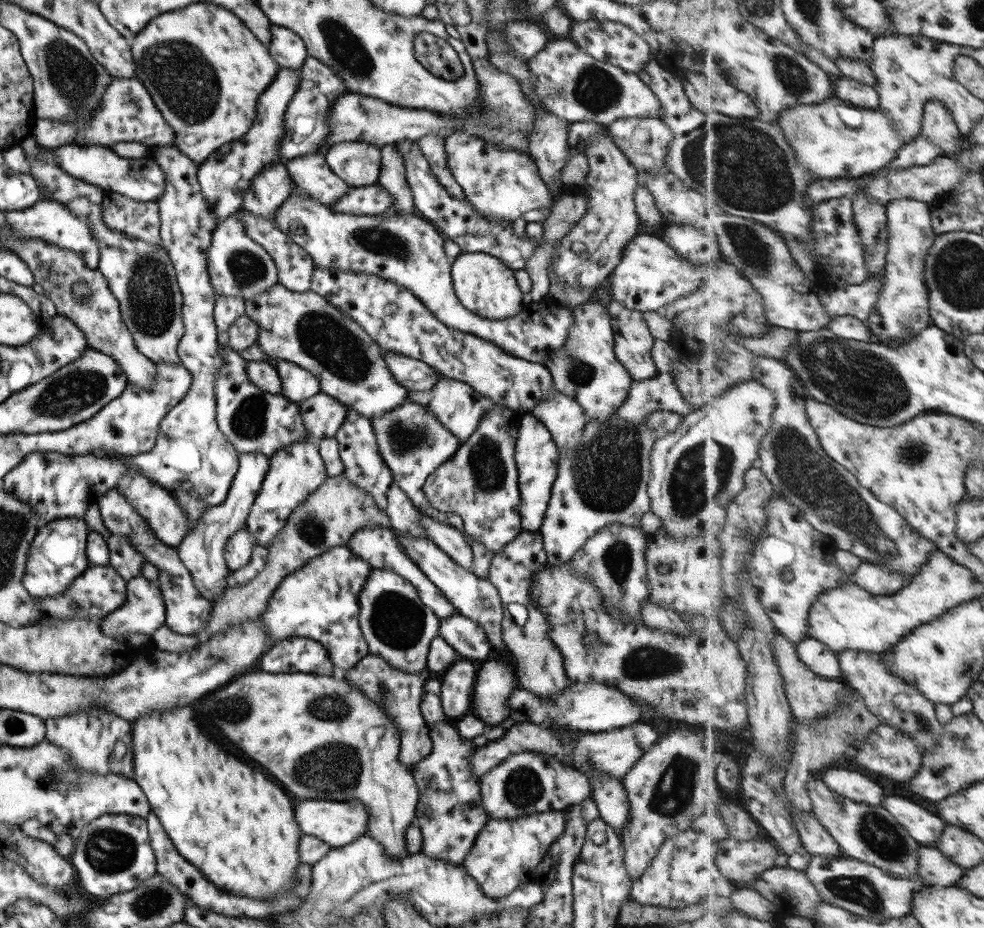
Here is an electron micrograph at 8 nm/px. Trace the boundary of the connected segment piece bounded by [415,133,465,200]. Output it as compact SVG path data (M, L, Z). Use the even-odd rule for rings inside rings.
M426 133L426 135L418 139L415 144L420 146L420 150L422 150L422 154L426 157L434 176L436 176L438 182L450 193L450 196L458 200L464 199L464 191L458 182L456 182L446 162L444 137L440 137L434 133Z

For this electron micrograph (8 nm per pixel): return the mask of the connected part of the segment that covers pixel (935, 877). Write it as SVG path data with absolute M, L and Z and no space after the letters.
M938 848L922 850L920 858L920 876L928 880L928 884L942 884L942 886L956 886L964 874L968 874L966 867L956 864Z

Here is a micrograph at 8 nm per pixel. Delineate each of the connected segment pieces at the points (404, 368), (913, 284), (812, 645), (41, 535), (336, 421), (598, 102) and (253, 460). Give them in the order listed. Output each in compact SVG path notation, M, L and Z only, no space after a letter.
M382 351L382 358L396 382L409 391L428 391L440 379L440 374L421 360L392 351Z
M904 198L896 199L888 206L889 210L889 229L890 229L890 248L888 254L888 264L886 274L886 286L880 296L880 302L876 310L867 321L870 328L874 328L873 334L880 340L886 342L896 342L902 338L902 344L912 340L914 336L920 335L922 331L930 328L934 323L934 316L930 312L930 286L928 286L928 257L939 235L933 226L932 205L923 200Z
M809 636L799 644L798 655L818 675L826 679L843 679L844 670L839 653L822 642L822 639Z
M79 518L56 519L35 533L24 568L24 588L34 598L52 598L62 592L90 566L87 558L88 525Z
M322 392L297 404L308 438L315 441L335 437L350 409Z
M553 38L544 48L528 59L532 72L532 93L552 114L570 122L594 122L608 126L618 118L656 118L660 116L660 101L637 74L628 73L613 64L596 60L570 40Z
M239 454L239 467L226 500L220 506L208 505L204 514L200 516L196 528L192 528L176 548L181 562L186 565L192 575L196 589L200 591L202 597L212 603L223 595L227 588L226 578L231 574L224 561L226 540L240 527L245 526L250 507L258 497L268 469L269 458L264 454Z

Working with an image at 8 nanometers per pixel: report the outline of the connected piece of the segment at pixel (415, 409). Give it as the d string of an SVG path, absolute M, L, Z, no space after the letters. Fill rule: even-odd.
M410 400L398 405L394 410L371 420L373 432L376 437L377 446L380 457L383 462L387 464L391 470L391 474L395 484L407 495L413 502L413 505L422 513L436 519L440 523L450 525L446 513L440 512L438 509L430 505L428 497L425 494L426 480L433 474L433 472L444 462L450 461L450 458L458 451L462 442L454 434L450 433L438 419L432 415L432 411L422 408L418 403Z

